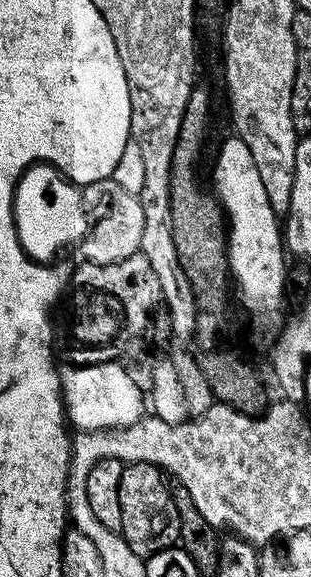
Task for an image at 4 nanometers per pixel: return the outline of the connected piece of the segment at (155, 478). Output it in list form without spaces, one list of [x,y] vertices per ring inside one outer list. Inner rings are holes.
[[[133,461],[124,464],[121,475],[122,524],[119,532],[125,543],[133,547],[133,555],[144,559],[180,544],[181,519],[177,515],[177,503],[173,503],[168,478],[163,478],[159,469],[162,468],[154,461]]]

